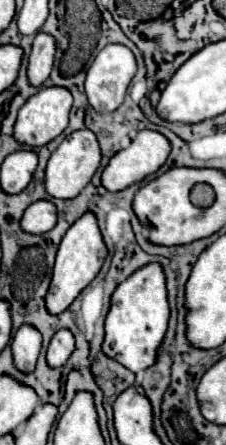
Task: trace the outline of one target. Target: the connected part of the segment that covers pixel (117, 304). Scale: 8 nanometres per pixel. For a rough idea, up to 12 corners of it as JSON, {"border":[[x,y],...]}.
{"border":[[149,262],[123,280],[103,352],[137,374],[169,326],[167,278]]}

